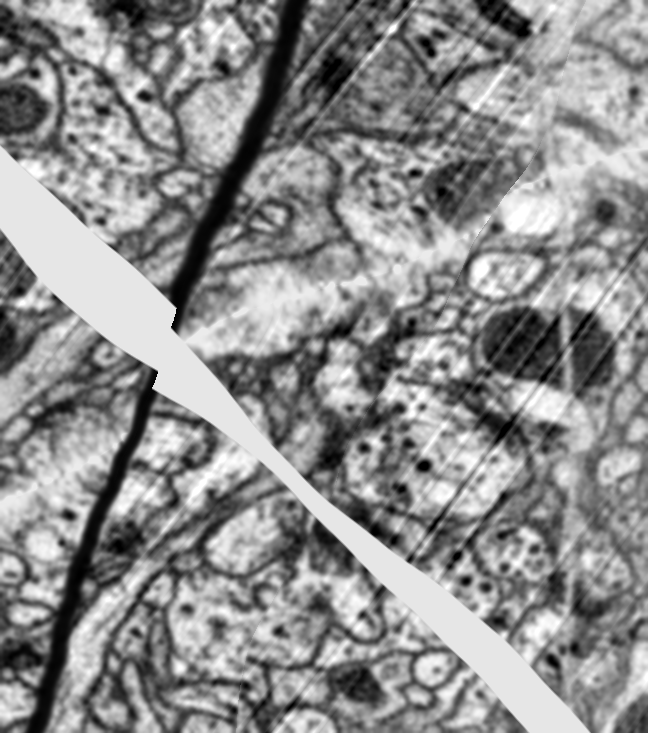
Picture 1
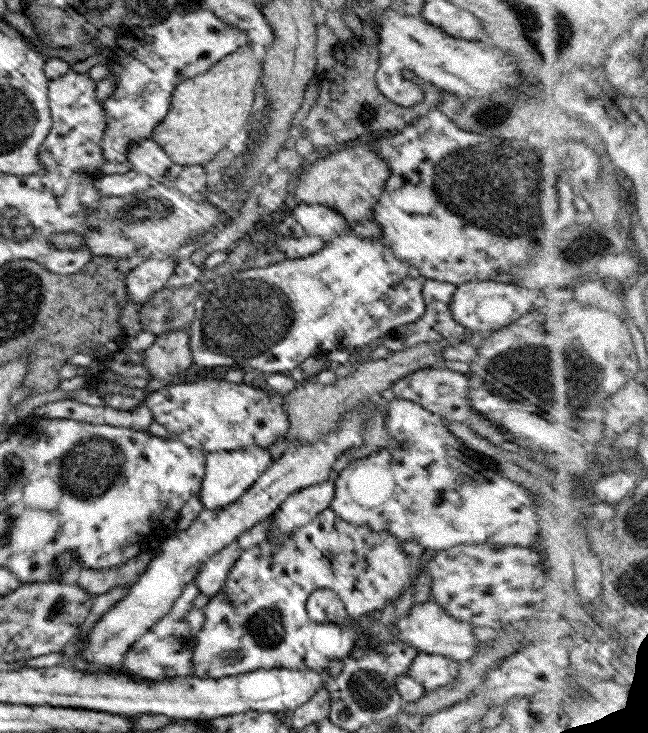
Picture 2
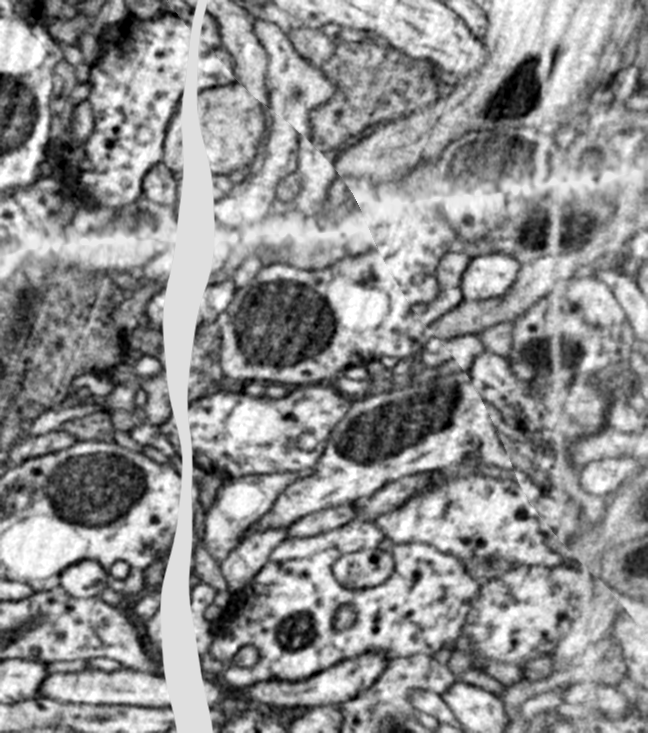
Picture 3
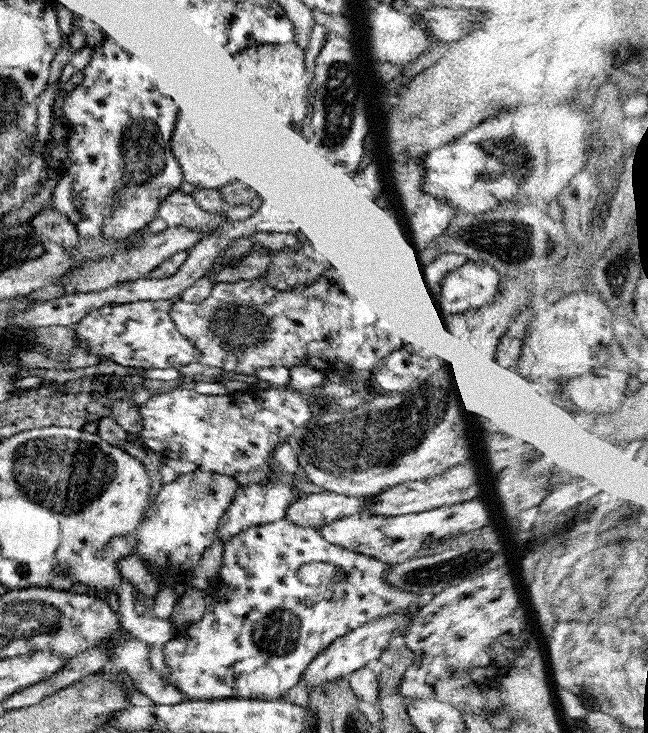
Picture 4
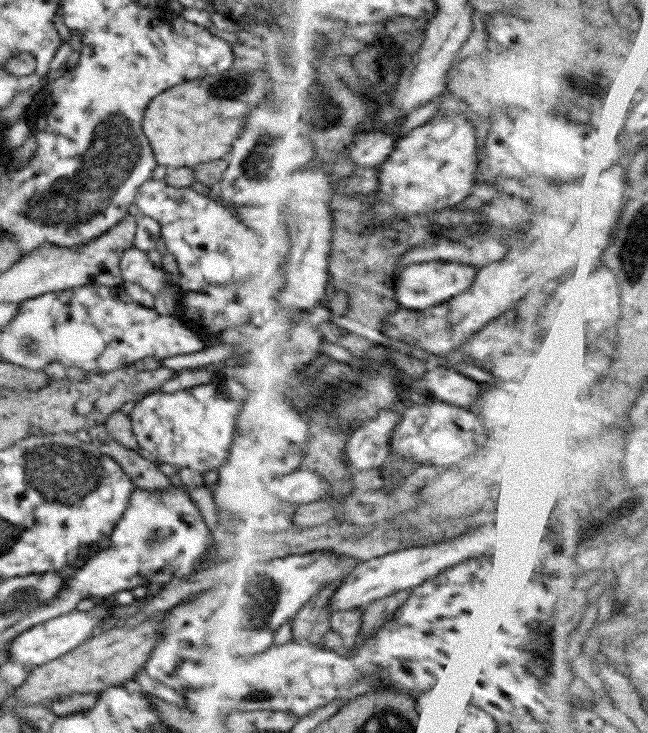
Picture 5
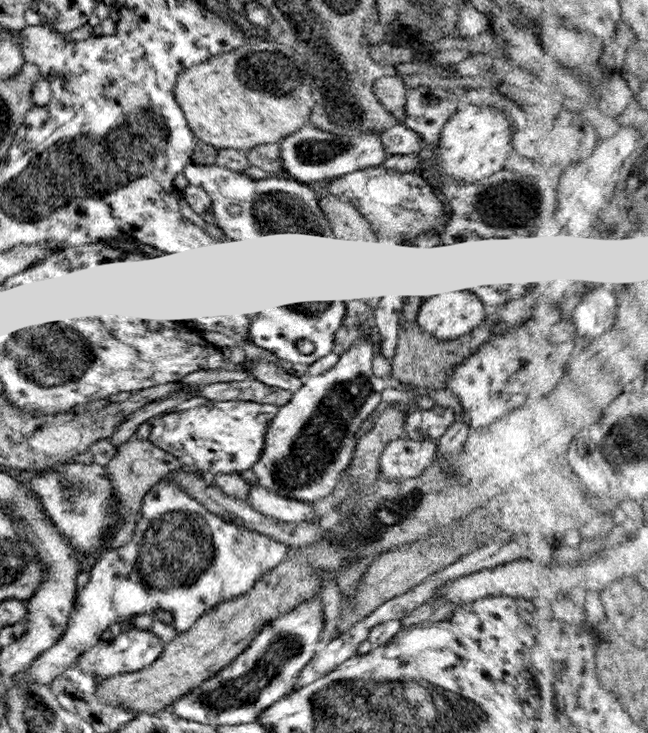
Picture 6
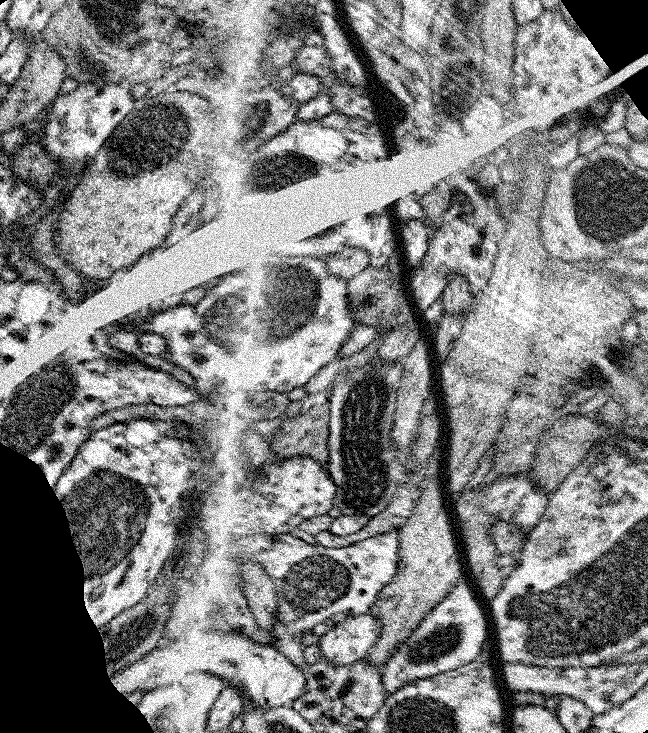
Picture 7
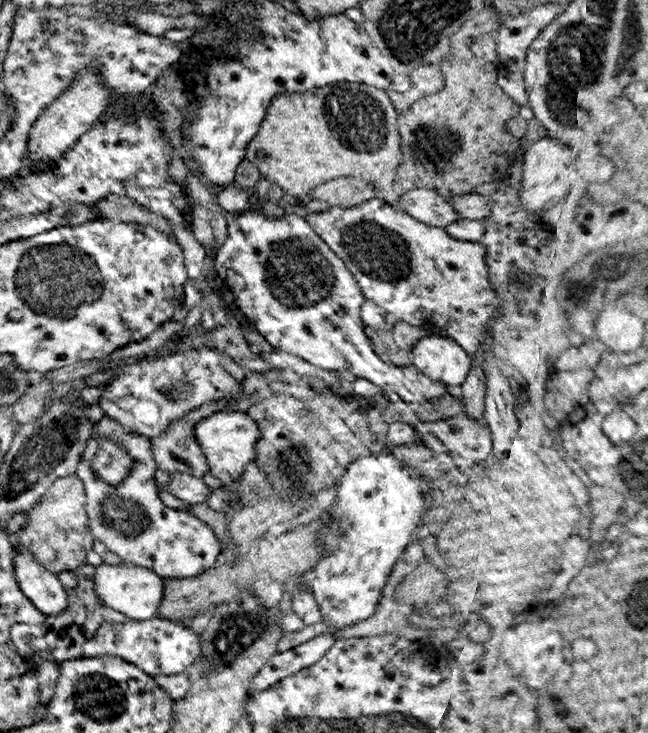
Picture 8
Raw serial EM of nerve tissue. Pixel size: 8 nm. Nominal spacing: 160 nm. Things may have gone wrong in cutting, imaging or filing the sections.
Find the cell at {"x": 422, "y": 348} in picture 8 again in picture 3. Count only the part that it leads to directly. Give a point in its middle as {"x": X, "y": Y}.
{"x": 486, "y": 277}

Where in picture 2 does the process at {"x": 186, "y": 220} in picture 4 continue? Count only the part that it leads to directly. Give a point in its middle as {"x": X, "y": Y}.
{"x": 145, "y": 156}

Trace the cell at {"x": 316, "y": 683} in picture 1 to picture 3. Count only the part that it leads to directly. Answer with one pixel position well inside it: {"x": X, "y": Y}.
{"x": 321, "y": 725}

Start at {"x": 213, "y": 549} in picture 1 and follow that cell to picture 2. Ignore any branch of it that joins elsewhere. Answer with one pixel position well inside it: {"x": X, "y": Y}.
{"x": 297, "y": 509}

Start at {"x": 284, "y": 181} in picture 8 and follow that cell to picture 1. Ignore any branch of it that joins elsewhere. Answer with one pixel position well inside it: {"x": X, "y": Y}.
{"x": 226, "y": 113}

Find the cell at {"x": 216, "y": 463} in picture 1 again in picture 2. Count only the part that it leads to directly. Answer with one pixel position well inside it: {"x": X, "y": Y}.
{"x": 225, "y": 476}

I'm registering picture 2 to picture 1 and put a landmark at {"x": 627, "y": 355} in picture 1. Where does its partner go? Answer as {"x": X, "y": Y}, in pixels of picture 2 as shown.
{"x": 621, "y": 386}

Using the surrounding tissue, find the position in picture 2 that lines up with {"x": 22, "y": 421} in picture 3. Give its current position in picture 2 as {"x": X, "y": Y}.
{"x": 17, "y": 396}

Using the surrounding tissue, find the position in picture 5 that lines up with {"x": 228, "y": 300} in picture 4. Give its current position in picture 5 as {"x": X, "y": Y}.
{"x": 185, "y": 276}

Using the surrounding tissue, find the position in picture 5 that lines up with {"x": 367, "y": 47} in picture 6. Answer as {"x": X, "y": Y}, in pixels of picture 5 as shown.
{"x": 356, "y": 36}

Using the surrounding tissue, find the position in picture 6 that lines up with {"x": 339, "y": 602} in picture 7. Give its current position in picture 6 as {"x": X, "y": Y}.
{"x": 174, "y": 593}

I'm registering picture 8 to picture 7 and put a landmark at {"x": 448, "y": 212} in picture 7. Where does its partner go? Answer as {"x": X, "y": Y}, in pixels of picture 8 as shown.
{"x": 506, "y": 377}

